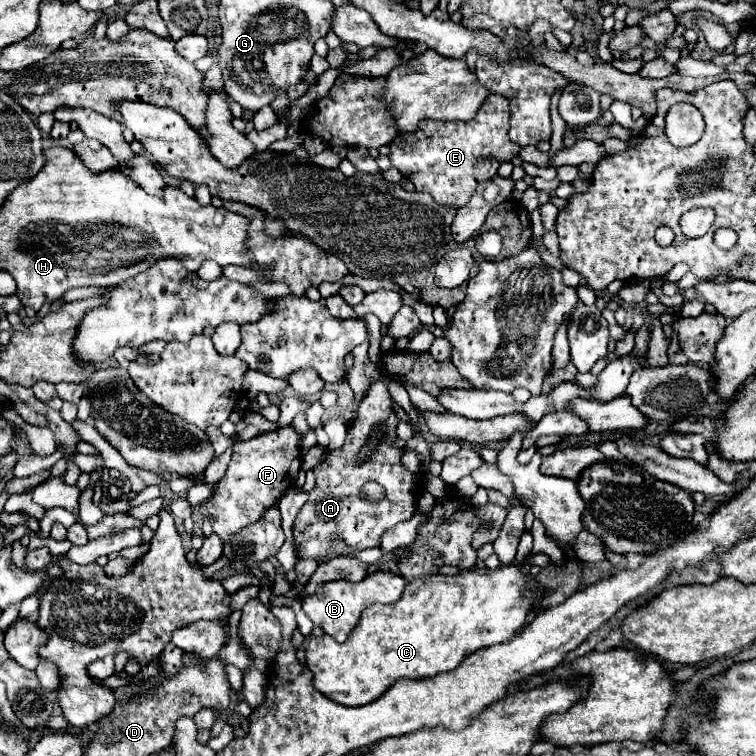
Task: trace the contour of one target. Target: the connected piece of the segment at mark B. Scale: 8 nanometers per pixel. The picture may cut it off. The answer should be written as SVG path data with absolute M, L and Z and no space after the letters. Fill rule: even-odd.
M376 571L374 575L364 577L358 583L352 581L332 581L332 583L324 583L324 587L320 587L320 591L316 595L310 595L308 599L302 601L302 609L306 611L306 615L312 619L314 625L322 627L324 633L332 635L338 643L344 643L348 633L356 627L360 613L374 603L396 603L406 587L406 579L388 571Z

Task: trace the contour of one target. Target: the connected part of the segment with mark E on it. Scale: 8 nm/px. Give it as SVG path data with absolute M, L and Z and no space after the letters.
M492 93L472 121L424 121L418 125L416 133L398 135L390 143L390 161L404 177L408 177L414 183L416 191L430 193L438 205L450 205L454 209L460 209L470 201L478 183L492 179L497 174L500 163L512 161L518 155L520 147L516 147L516 143L512 145L508 137L509 122L508 99L504 95Z

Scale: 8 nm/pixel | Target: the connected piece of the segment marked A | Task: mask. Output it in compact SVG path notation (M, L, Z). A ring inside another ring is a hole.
M382 379L372 381L366 397L360 403L360 417L348 429L346 445L340 451L330 451L326 461L320 463L316 473L316 487L308 493L308 501L300 509L294 523L294 549L302 559L322 559L330 561L334 555L330 547L336 539L346 541L354 551L362 551L368 547L376 547L384 531L394 527L400 521L408 521L416 509L416 493L422 483L420 475L414 475L402 467L402 449L394 447L396 441L396 425L398 417L390 409L392 397ZM376 425L384 425L384 439L376 445L368 459L360 461L360 449L370 441ZM368 481L378 481L386 489L386 497L378 503L364 501L360 497L360 489Z

